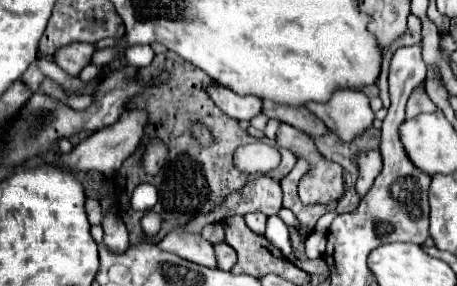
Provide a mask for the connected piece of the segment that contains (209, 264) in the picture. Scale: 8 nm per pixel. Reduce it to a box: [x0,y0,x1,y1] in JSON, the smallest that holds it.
[158,226,218,268]

